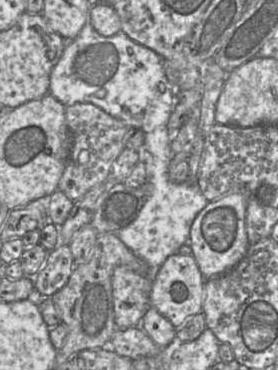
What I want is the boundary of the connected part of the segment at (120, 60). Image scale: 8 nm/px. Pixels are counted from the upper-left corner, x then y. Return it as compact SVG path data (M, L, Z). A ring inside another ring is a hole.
M86 21L79 34L73 40L66 41L64 52L50 74L49 94L64 106L91 103L112 117L123 121L127 126L144 132L145 141L141 150L141 160L146 169L148 198L136 218L116 235L128 249L147 263L151 281L154 281L158 270L170 255L176 253L192 255L192 248L187 245L190 228L197 214L209 201L201 193L197 182L177 184L171 182L168 177L173 152L170 145L172 135L168 132L167 122L173 110L173 97L160 56L134 42L122 31L111 37L104 37L94 30L89 21Z

